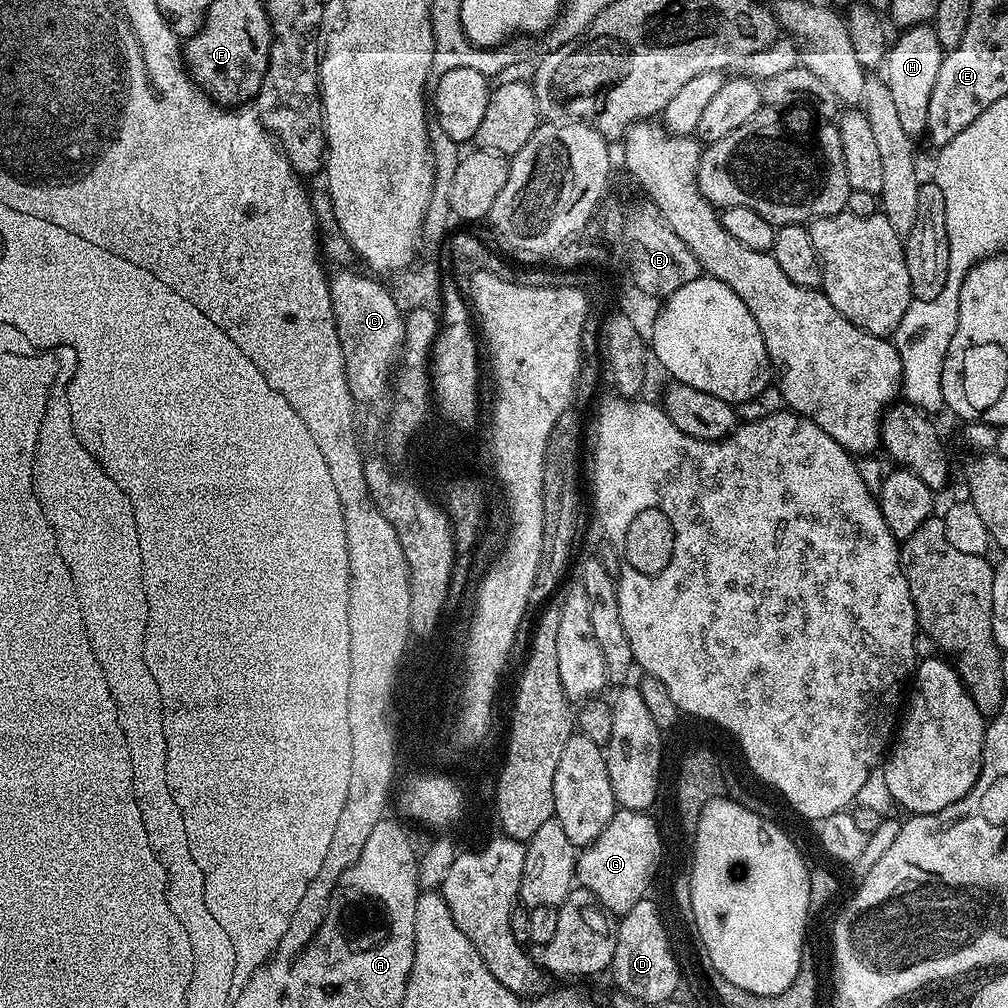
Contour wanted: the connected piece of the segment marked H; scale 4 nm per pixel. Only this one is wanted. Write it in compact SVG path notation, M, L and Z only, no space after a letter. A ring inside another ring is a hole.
M931 23L916 24L913 28L903 29L900 37L891 41L882 65L882 79L890 90L895 103L896 113L906 134L913 138L923 137L926 133L926 114L930 111L930 94L934 91L934 81L938 69L942 67L945 49L938 42L938 34Z

